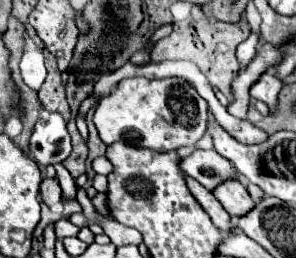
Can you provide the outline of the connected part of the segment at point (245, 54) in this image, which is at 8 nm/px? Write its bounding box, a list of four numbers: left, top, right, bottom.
[237,31,259,67]

